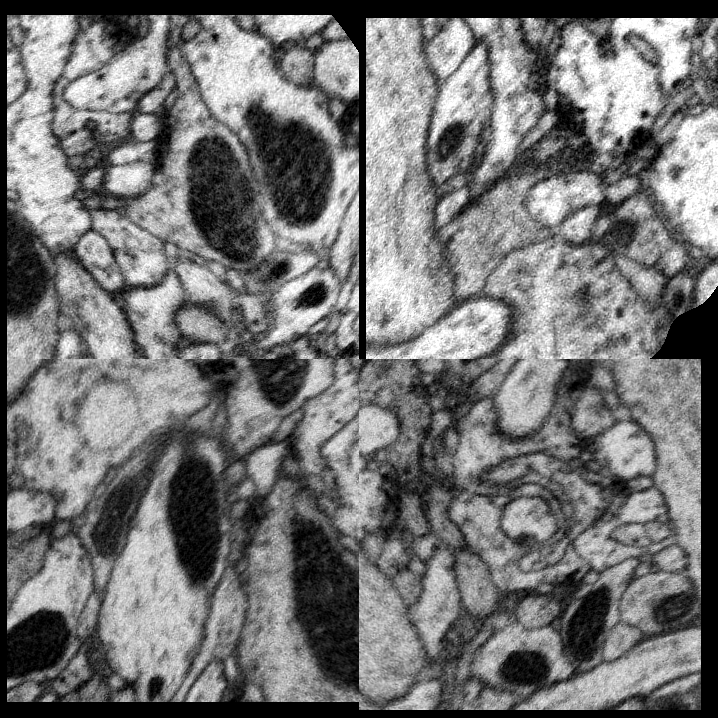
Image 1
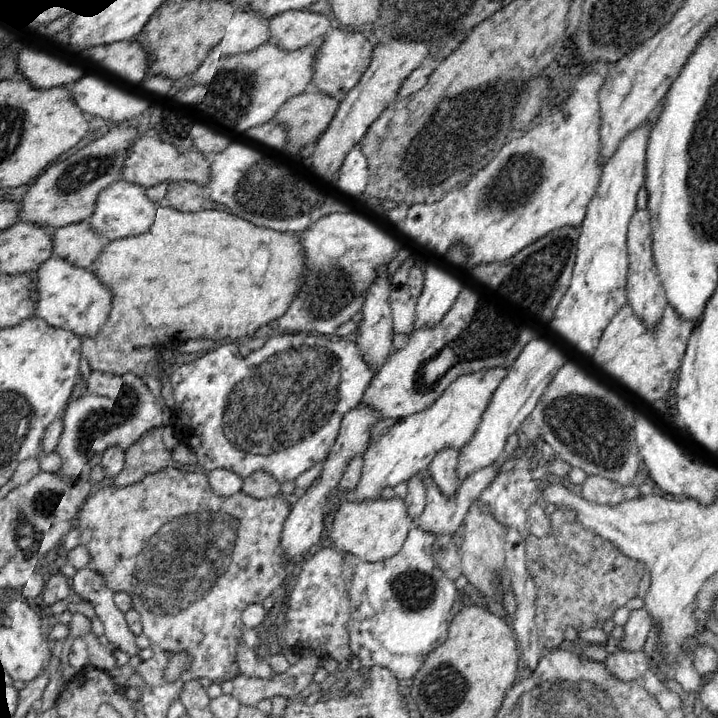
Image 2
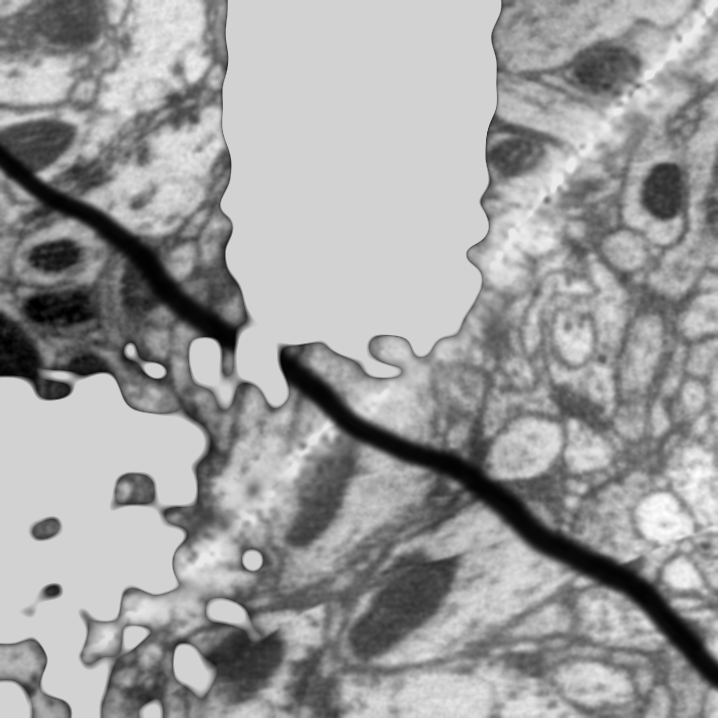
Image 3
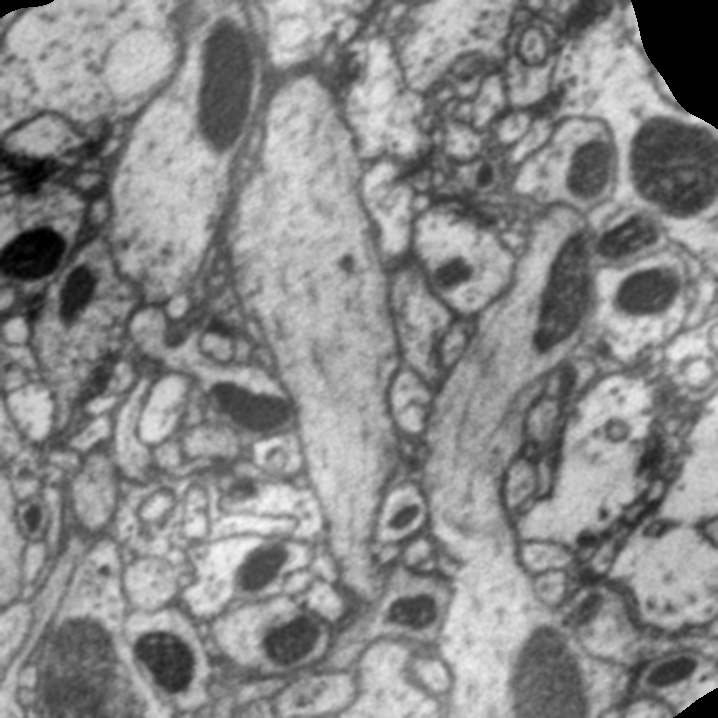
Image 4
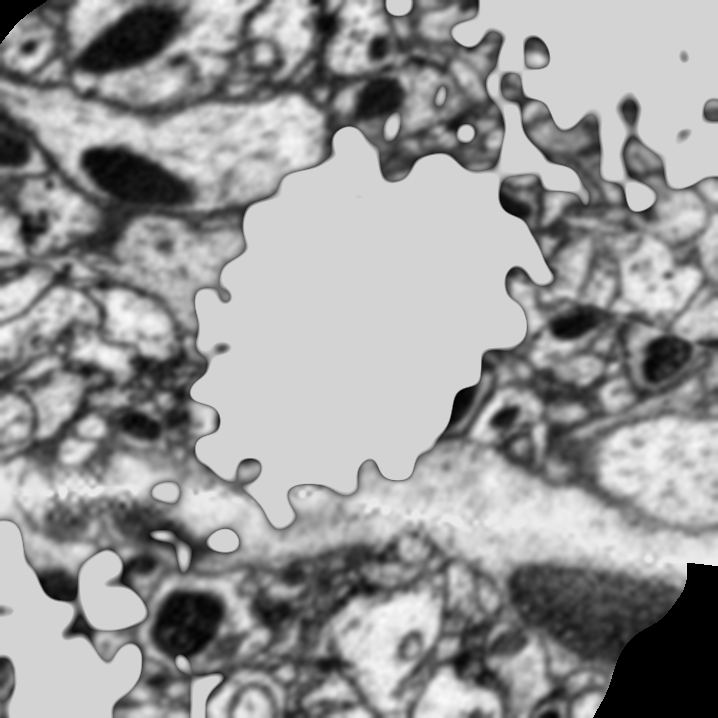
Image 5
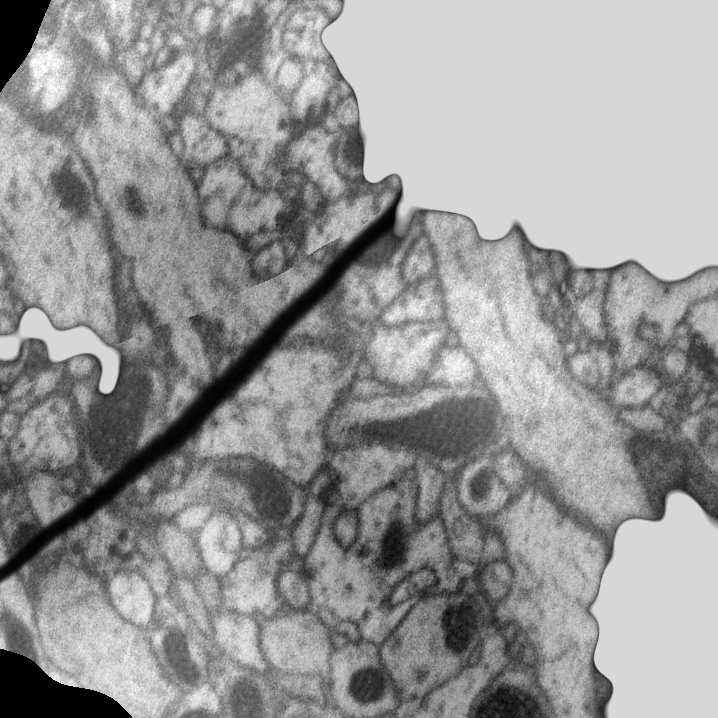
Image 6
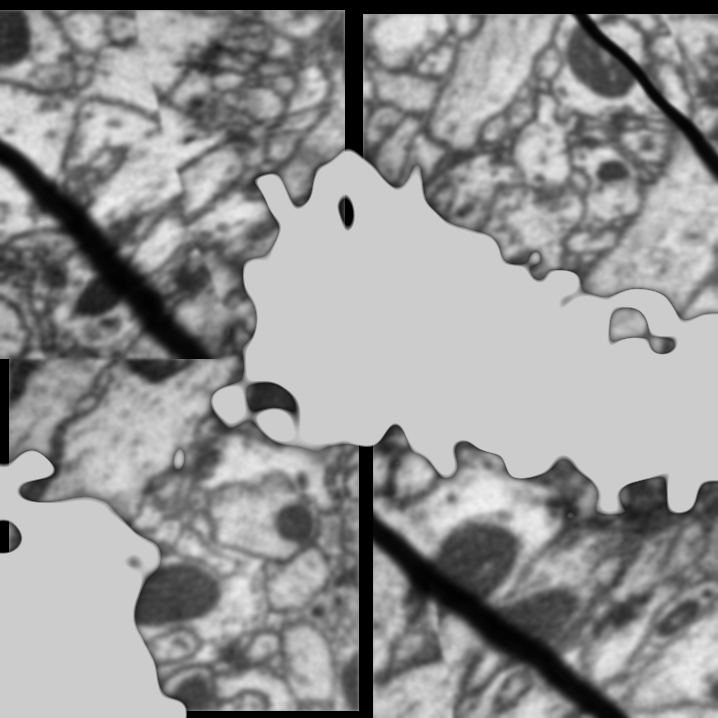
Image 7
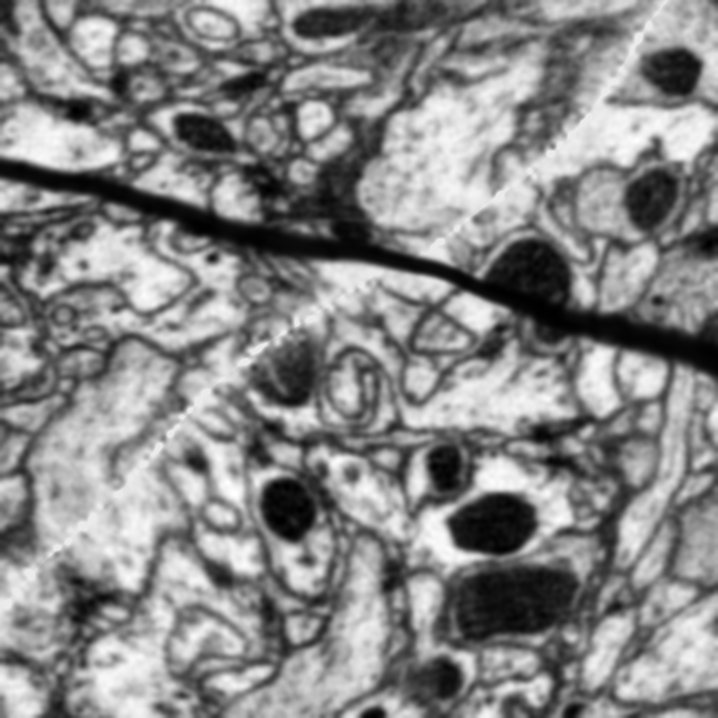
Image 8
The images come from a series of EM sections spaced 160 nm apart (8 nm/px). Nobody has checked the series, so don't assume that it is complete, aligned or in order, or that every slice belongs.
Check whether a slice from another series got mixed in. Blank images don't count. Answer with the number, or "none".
2

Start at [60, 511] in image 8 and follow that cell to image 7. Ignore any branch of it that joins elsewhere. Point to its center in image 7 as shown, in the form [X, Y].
[489, 74]

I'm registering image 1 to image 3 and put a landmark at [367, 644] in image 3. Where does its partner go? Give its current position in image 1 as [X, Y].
[194, 424]

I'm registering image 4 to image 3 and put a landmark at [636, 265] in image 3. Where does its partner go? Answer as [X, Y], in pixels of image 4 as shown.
[137, 583]

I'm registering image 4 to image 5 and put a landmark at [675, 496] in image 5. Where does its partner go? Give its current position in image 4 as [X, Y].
[411, 713]

